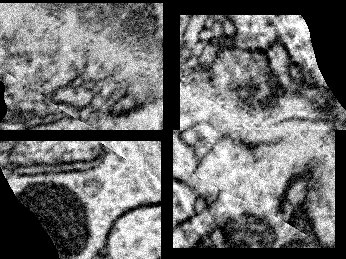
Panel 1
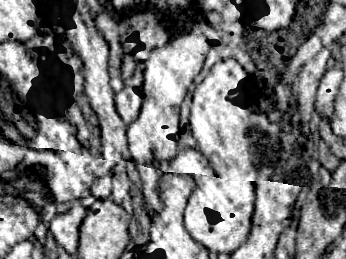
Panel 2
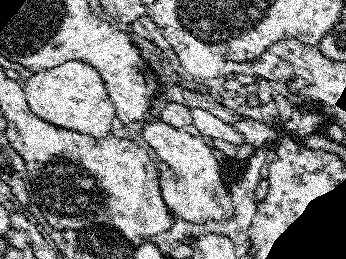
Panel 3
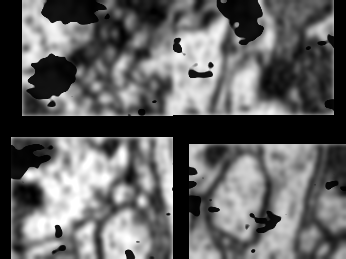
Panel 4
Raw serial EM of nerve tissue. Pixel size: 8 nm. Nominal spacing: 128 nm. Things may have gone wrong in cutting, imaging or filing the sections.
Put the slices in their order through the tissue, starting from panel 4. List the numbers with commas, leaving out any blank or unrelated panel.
4, 2, 3, 1

